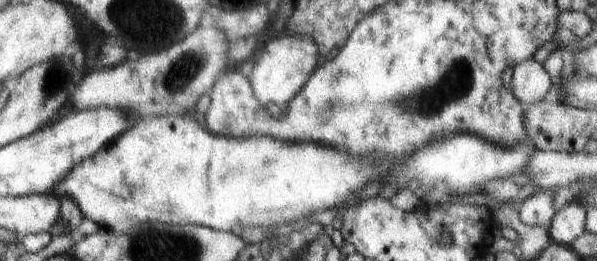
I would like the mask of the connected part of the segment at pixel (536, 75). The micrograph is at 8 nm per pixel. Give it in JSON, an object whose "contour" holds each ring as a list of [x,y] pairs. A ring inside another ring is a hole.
{"contour":[[[534,58],[513,66],[512,94],[523,105],[536,104],[549,98],[554,80],[544,69],[542,63]]]}

